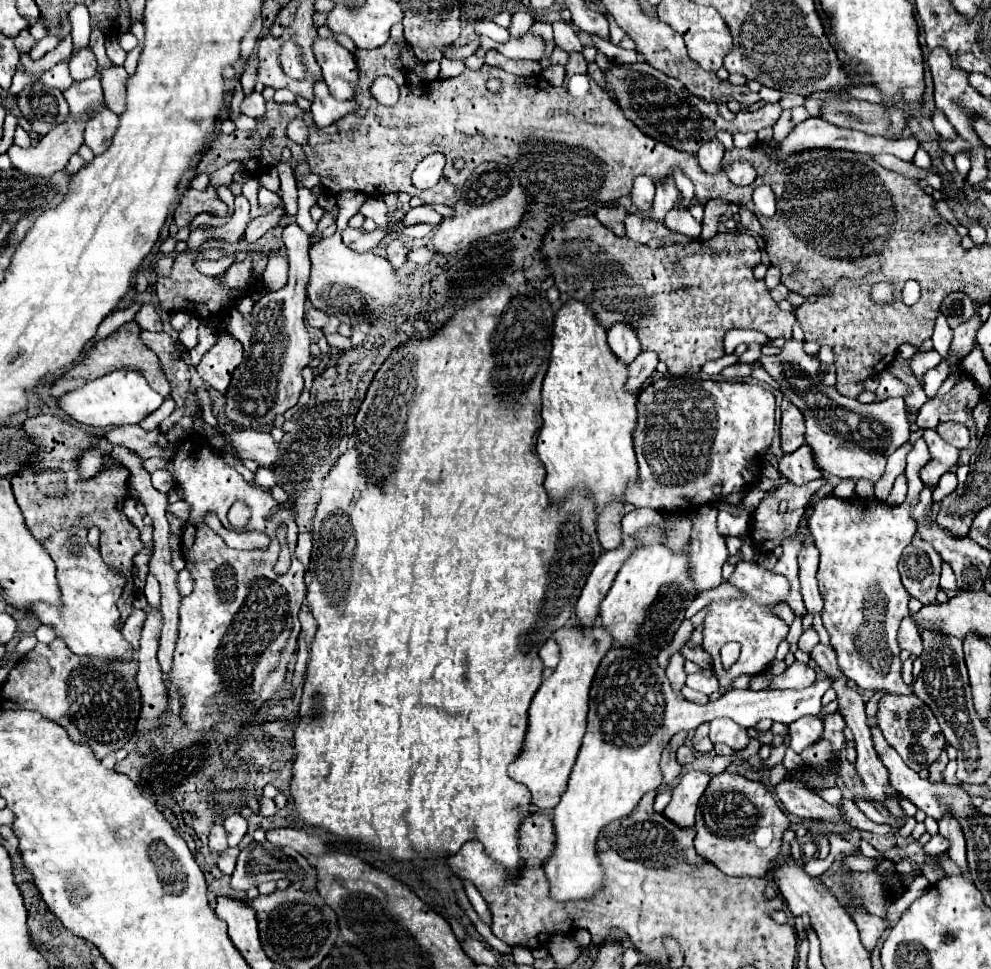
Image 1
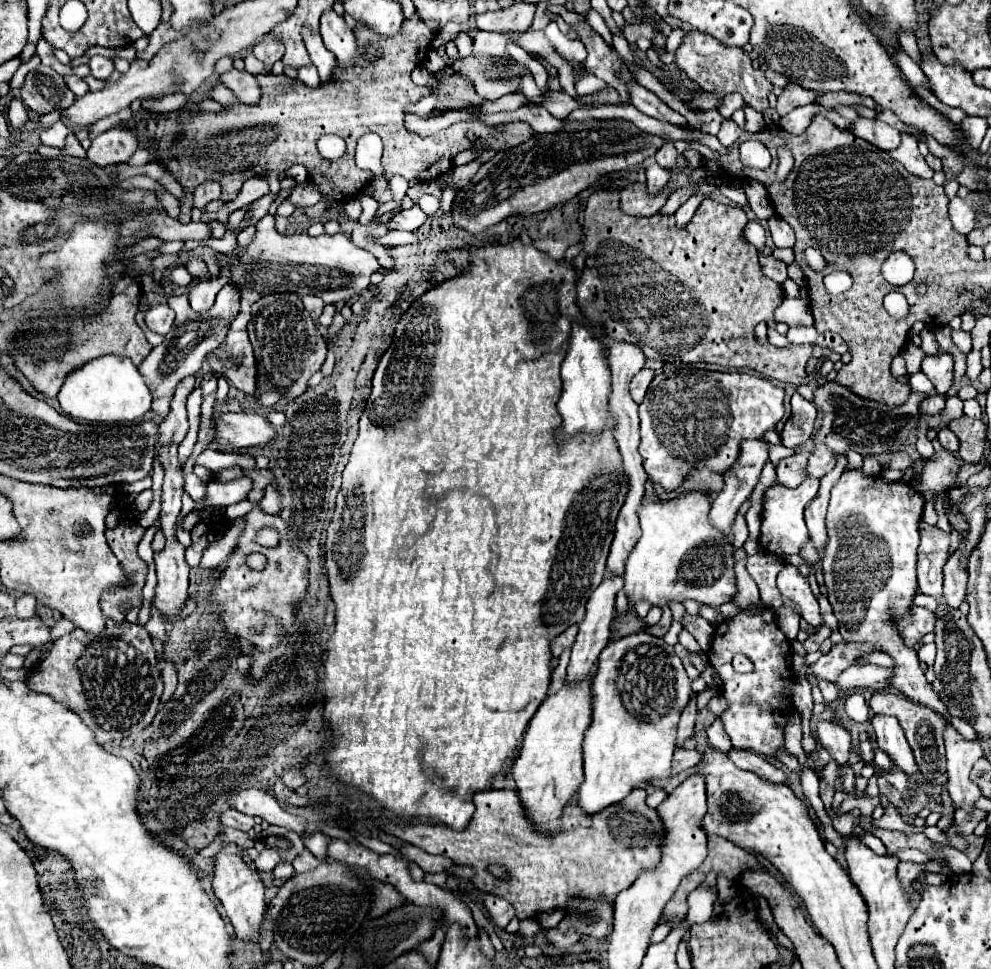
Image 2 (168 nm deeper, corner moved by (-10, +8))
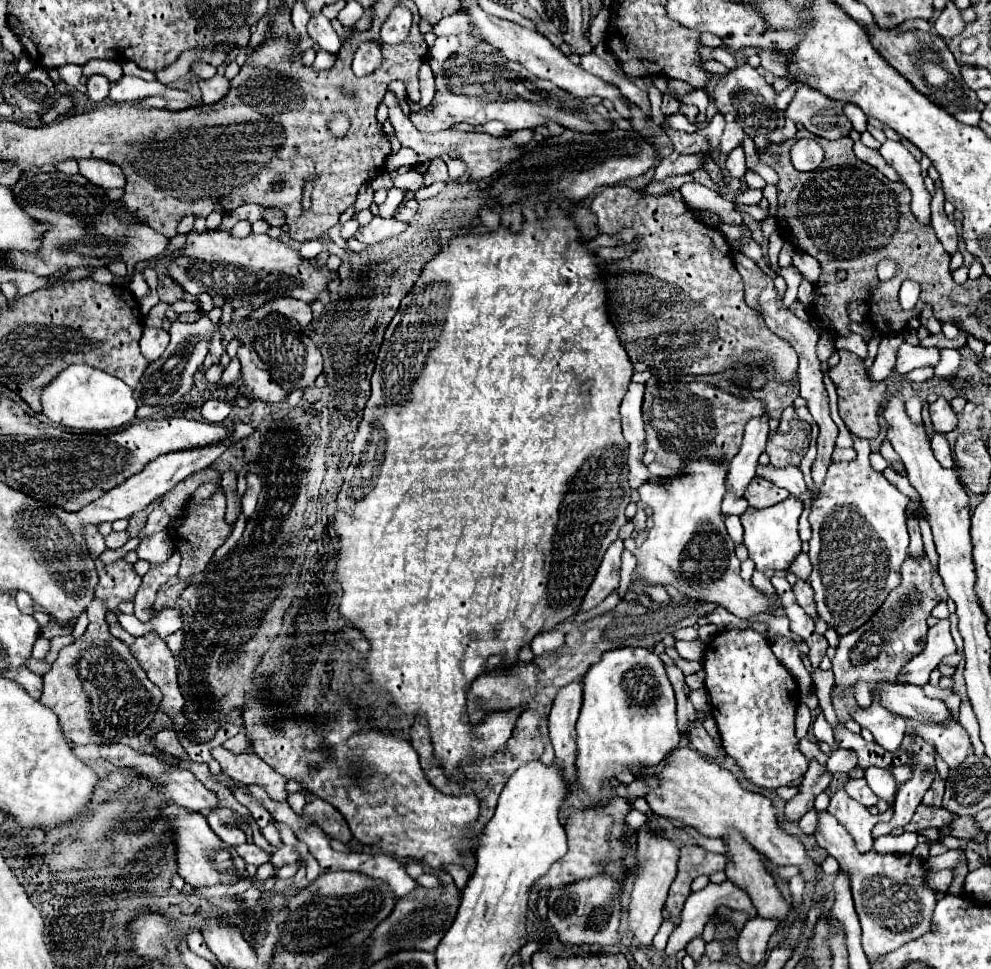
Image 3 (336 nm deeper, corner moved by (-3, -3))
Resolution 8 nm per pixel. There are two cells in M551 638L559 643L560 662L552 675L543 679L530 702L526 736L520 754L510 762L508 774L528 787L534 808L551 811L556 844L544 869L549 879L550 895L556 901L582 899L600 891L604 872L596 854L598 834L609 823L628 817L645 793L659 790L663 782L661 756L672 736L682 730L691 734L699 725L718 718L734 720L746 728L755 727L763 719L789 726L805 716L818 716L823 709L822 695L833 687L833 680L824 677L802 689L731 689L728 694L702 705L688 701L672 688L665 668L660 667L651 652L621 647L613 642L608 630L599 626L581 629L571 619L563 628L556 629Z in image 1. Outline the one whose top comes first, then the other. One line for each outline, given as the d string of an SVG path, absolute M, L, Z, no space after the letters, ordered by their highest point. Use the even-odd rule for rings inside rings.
M573 620L556 629L551 638L560 646L560 662L552 675L543 679L530 702L528 728L520 754L510 762L508 774L528 787L534 808L552 811L565 793L576 758L587 731L589 692L604 654L611 649L612 634L596 626L577 628Z
M613 643L597 667L589 692L587 731L566 791L550 813L556 844L544 869L550 895L556 901L582 899L600 891L604 872L596 854L598 834L609 823L628 817L645 793L659 790L663 782L661 756L672 736L682 730L691 734L699 725L718 718L734 720L746 728L763 719L789 726L805 716L818 716L823 709L822 695L833 687L833 680L824 677L802 689L731 689L702 705L676 692L656 660L651 652L636 652Z

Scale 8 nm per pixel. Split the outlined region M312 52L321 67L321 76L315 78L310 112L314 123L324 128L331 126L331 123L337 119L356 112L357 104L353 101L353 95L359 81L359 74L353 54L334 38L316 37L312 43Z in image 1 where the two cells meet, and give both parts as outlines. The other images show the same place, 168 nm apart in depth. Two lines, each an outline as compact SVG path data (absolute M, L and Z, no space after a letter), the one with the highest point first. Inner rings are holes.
M321 37L313 40L312 52L330 94L339 100L353 100L359 81L353 54L334 38Z
M323 76L315 78L311 103L311 117L314 123L321 128L331 126L331 123L337 119L350 115L357 110L357 104L353 100L334 98L330 94Z

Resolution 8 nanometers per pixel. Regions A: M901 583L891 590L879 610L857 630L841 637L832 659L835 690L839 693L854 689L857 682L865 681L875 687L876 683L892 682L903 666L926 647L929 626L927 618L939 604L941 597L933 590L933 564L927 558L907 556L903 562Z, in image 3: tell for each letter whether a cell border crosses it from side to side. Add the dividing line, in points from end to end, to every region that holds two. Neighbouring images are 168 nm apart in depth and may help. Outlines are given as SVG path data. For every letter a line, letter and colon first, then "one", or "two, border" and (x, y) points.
A: one

